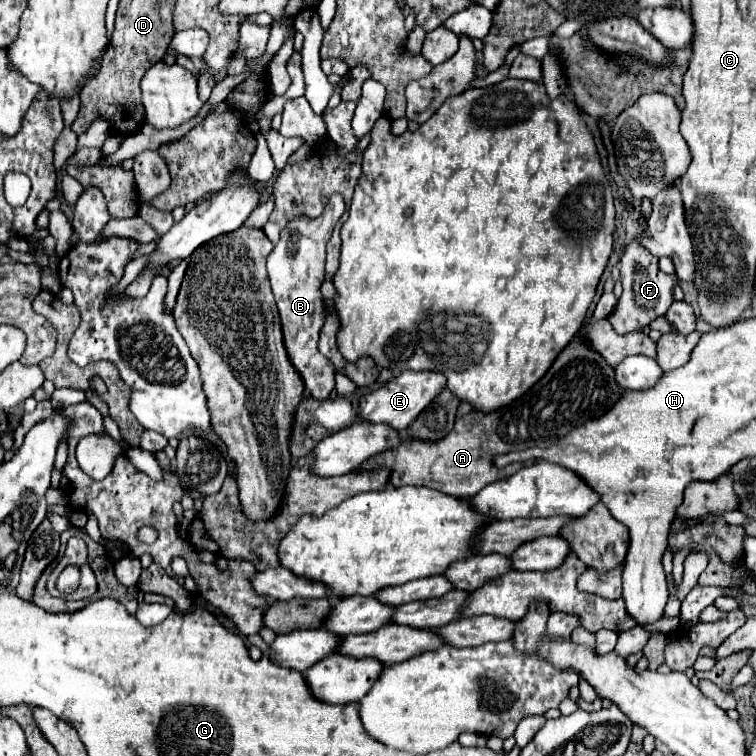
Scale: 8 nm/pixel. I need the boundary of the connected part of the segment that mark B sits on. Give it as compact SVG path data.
M334 193L323 214L318 218L294 217L294 221L290 221L286 229L282 229L282 237L278 245L274 245L270 257L266 259L266 271L268 271L268 279L272 285L274 299L276 299L276 307L282 319L282 333L284 333L284 345L286 345L288 357L292 365L296 367L296 371L300 373L310 395L320 401L328 399L330 391L334 389L334 367L318 351L318 337L324 325L320 283L324 279L326 243L345 209L342 195Z

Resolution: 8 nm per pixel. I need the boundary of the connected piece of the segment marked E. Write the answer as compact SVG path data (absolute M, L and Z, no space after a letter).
M404 371L396 379L382 385L380 389L376 389L376 391L362 397L360 417L364 421L372 421L372 423L388 423L394 429L402 431L414 421L414 417L418 417L418 413L422 413L422 409L426 409L426 405L430 405L430 401L438 393L442 393L442 387L446 387L446 377L442 377L442 373Z

